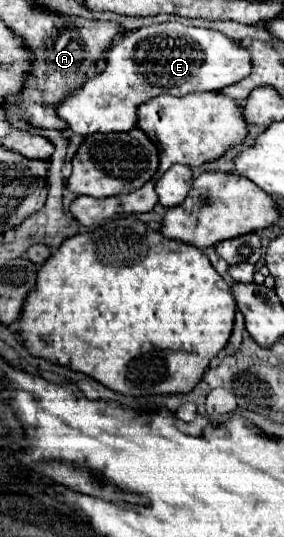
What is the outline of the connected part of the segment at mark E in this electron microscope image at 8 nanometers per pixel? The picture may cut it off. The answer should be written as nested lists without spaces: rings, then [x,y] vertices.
[[[181,22],[153,24],[121,36],[119,44],[111,50],[105,72],[87,78],[71,98],[57,106],[57,114],[77,134],[129,132],[137,126],[137,108],[155,96],[219,92],[221,88],[247,78],[247,74],[251,74],[251,54],[241,42],[235,42],[217,30]]]

